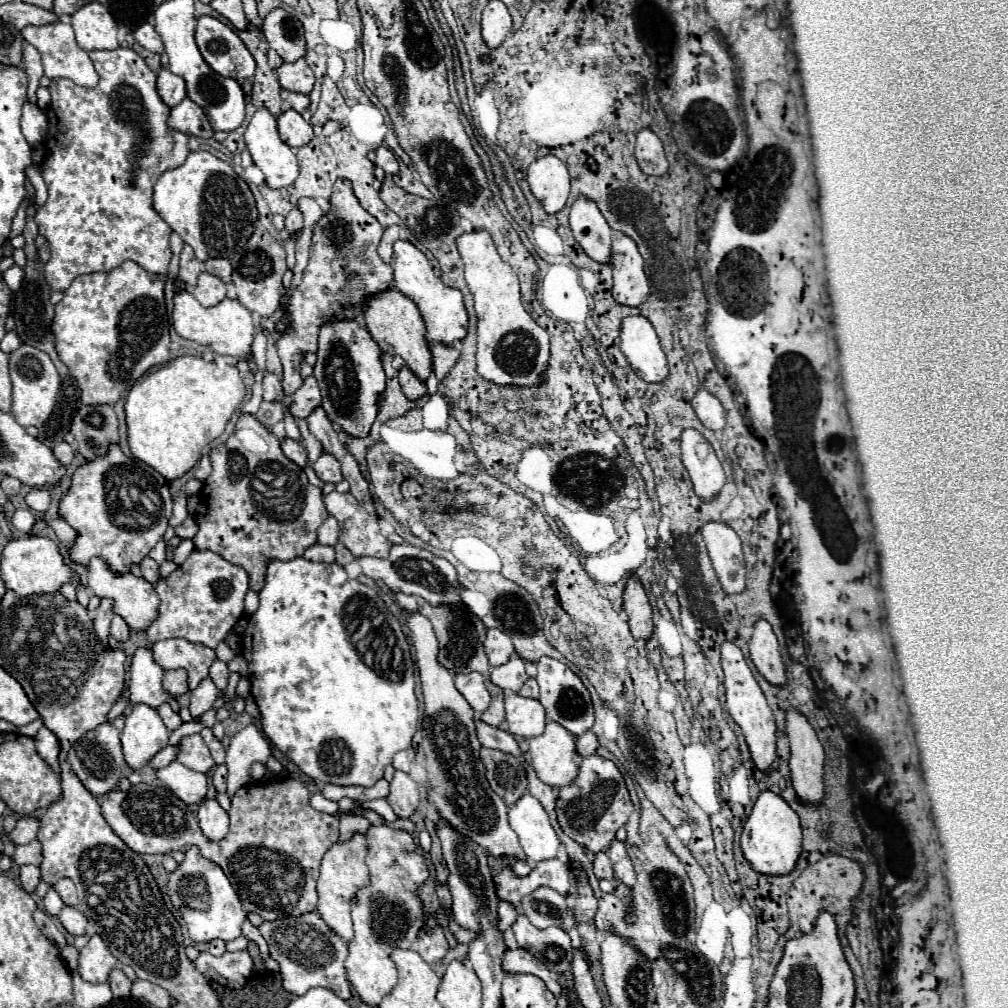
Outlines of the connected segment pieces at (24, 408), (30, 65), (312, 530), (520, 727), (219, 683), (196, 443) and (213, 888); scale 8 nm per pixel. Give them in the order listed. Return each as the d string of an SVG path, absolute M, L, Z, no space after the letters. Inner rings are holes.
M22 343L16 351L10 353L10 379L12 379L14 419L22 427L28 427L28 425L42 427L42 423L50 417L50 413L56 405L58 391L60 391L60 377L58 377L54 363L50 361L50 357L44 351Z
M26 45L24 47L24 69L28 73L28 99L32 103L36 103L36 89L40 87L40 77L44 75L42 71L42 61L40 61L40 53L32 47L32 45Z
M242 413L238 417L236 429L226 439L226 443L210 451L210 461L212 473L204 481L204 487L200 491L200 503L194 513L198 521L198 533L194 537L196 549L214 551L226 561L240 565L250 577L250 589L260 591L264 587L266 565L270 563L270 559L290 561L302 557L304 551L316 543L316 531L328 517L322 501L322 491L310 485L306 473L282 453L280 439L254 415L248 413Z
M516 693L506 695L506 719L510 725L510 733L516 737L522 737L522 739L530 739L530 737L544 733L546 723L552 721L546 716L546 709L542 707L542 703L538 699L526 699L526 697L520 697Z
M216 659L216 661L212 663L212 667L210 667L210 677L212 677L214 685L216 685L220 691L222 691L222 689L226 689L226 685L228 685L228 677L230 677L228 665L226 665L224 661Z
M178 357L168 365L140 377L126 397L126 423L128 423L128 443L136 459L144 461L168 481L174 481L188 473L202 457L202 447L220 437L226 423L240 407L246 397L246 387L238 375L238 369L226 365L224 371L216 363L206 363L202 357Z
M190 847L184 853L184 861L168 875L168 897L184 919L188 937L194 943L210 943L214 939L232 941L240 937L242 923L246 919L240 897L236 895L220 865L202 857L198 847Z

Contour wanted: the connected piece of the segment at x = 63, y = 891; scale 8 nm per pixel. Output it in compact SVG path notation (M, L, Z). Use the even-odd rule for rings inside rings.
M60 879L60 881L54 885L54 889L58 891L58 895L62 897L62 901L64 901L66 905L72 905L72 907L78 905L76 887L74 887L74 883L72 883L70 879Z

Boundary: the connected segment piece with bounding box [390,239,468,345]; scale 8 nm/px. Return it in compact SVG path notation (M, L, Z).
M402 239L396 241L390 267L394 269L394 287L418 305L418 311L426 323L428 343L452 345L454 341L464 339L464 333L468 329L468 313L464 309L462 293L458 289L444 285L442 279L434 275L430 261L416 245L412 245L410 241L402 241Z

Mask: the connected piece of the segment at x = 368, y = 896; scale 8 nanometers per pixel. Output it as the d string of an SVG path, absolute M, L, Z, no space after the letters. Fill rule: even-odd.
M372 825L366 831L368 855L366 865L370 867L370 883L356 891L352 899L352 921L354 939L348 943L346 973L360 995L362 1003L378 1005L384 993L396 987L398 973L390 959L392 949L410 949L424 925L424 907L418 897L420 885L430 877L426 857L418 853L414 837L402 829L392 829L388 825Z

